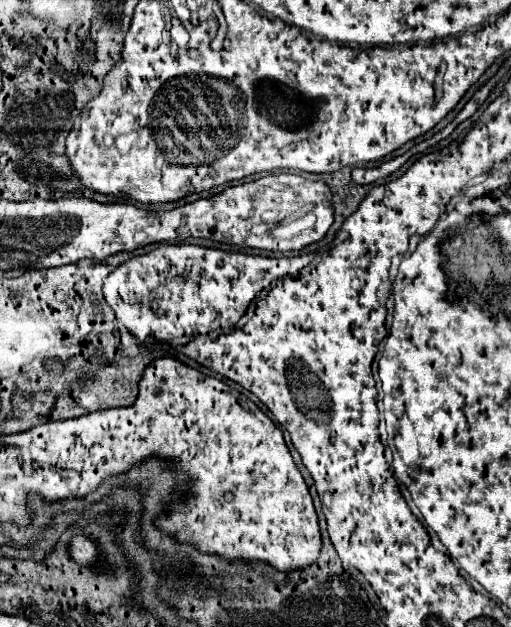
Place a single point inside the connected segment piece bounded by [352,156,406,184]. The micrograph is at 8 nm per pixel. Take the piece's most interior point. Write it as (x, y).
(360, 175)

